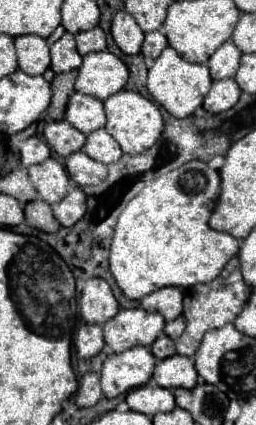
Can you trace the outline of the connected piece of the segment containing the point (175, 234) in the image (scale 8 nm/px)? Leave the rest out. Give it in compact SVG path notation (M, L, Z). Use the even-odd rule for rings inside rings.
M202 160L186 162L182 168L168 172L166 176L154 180L146 186L118 218L114 228L114 238L110 244L110 272L118 288L130 300L140 300L150 292L164 286L188 288L200 282L210 282L216 278L224 264L238 252L238 240L226 232L212 230L208 226L208 218L216 206L220 194L220 176Z

